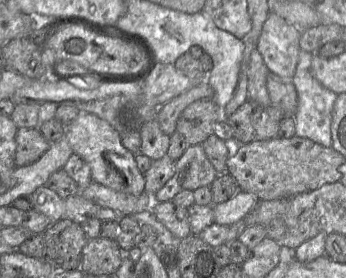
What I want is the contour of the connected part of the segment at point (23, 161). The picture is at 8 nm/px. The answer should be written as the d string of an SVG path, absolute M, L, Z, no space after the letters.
M19 128L16 132L16 167L23 167L37 161L50 144L37 128Z

